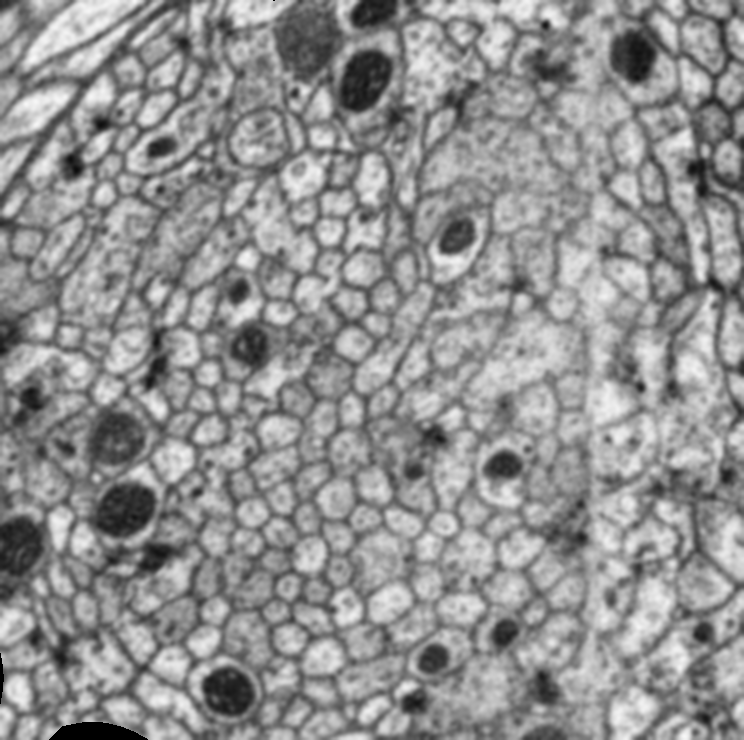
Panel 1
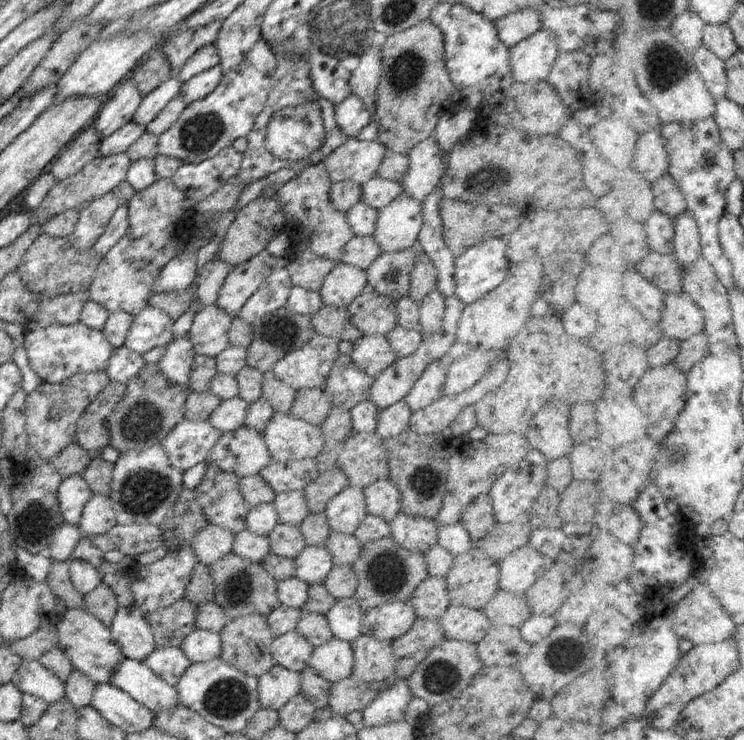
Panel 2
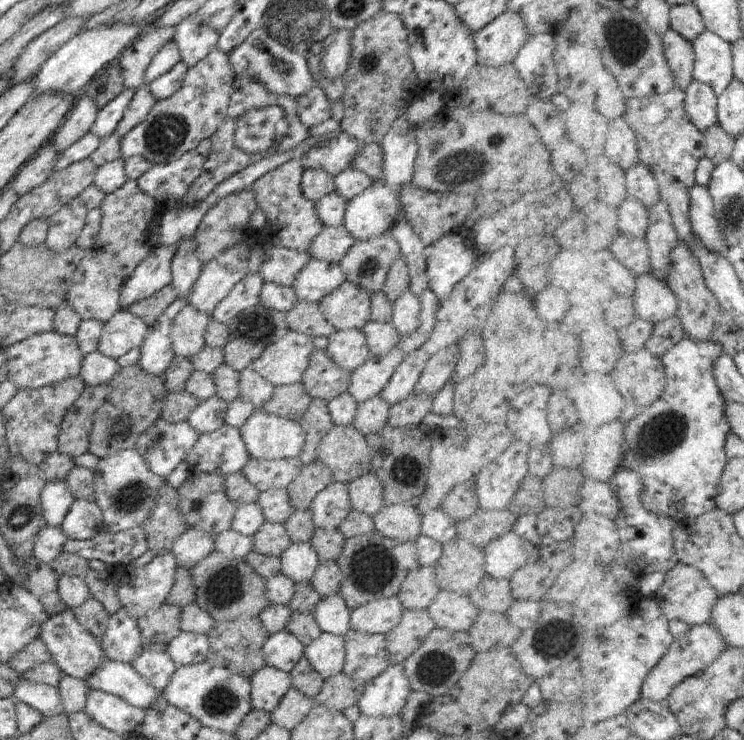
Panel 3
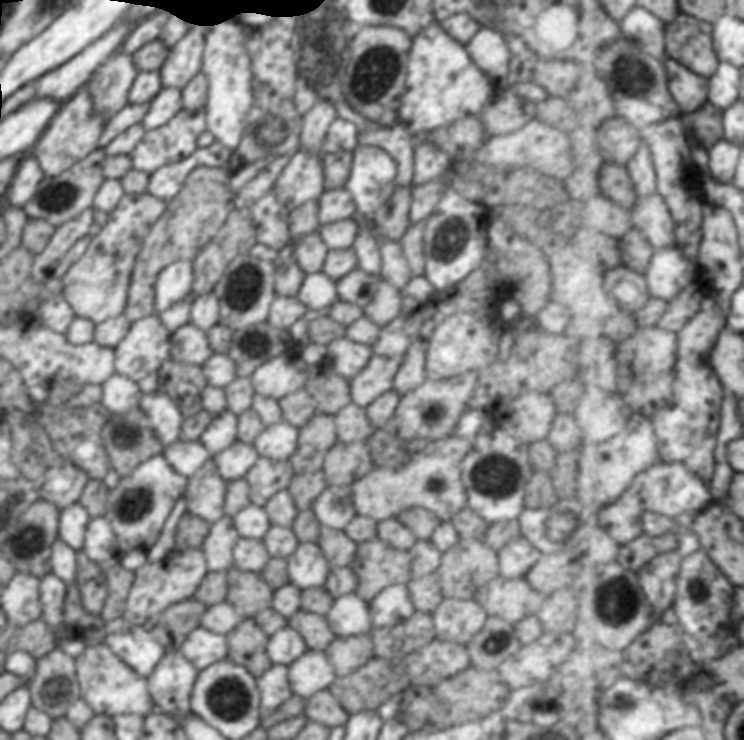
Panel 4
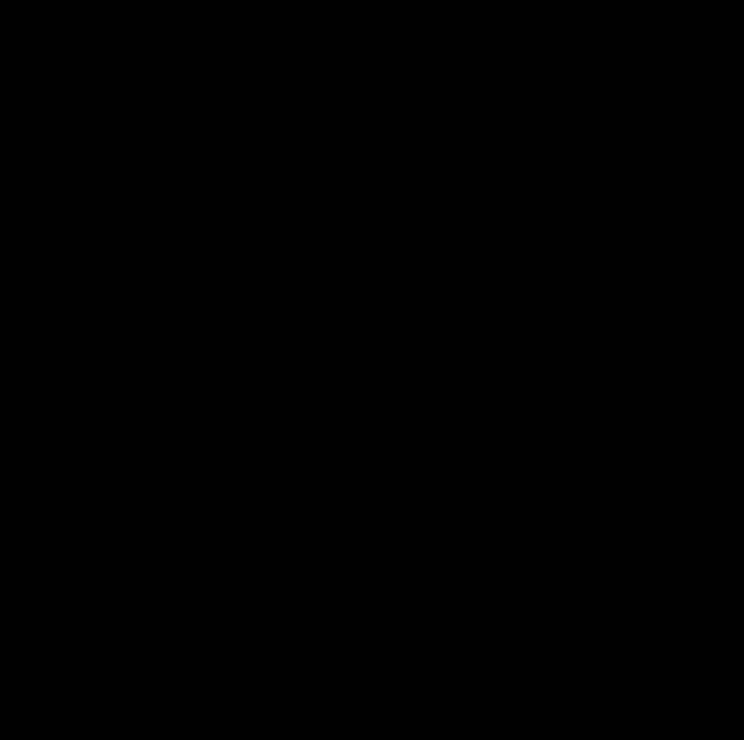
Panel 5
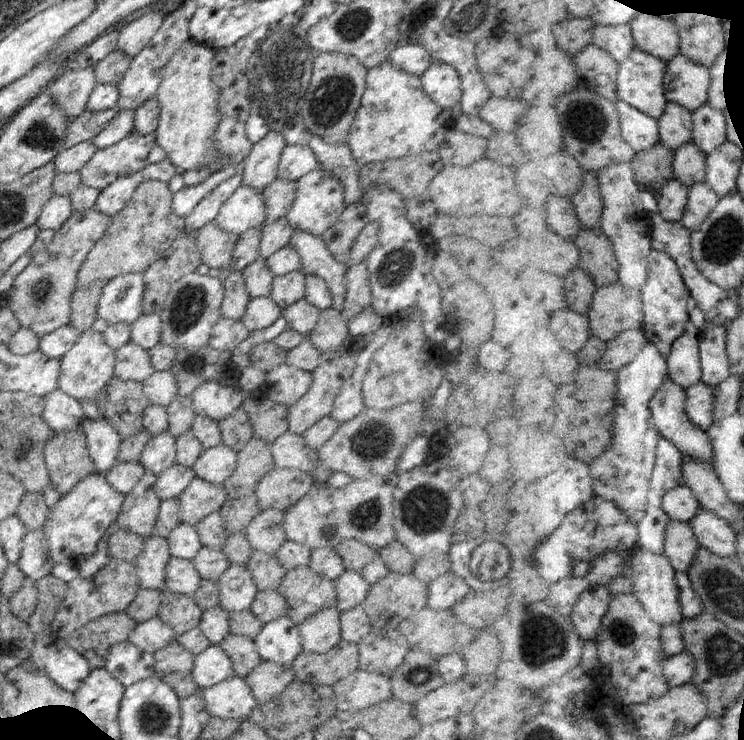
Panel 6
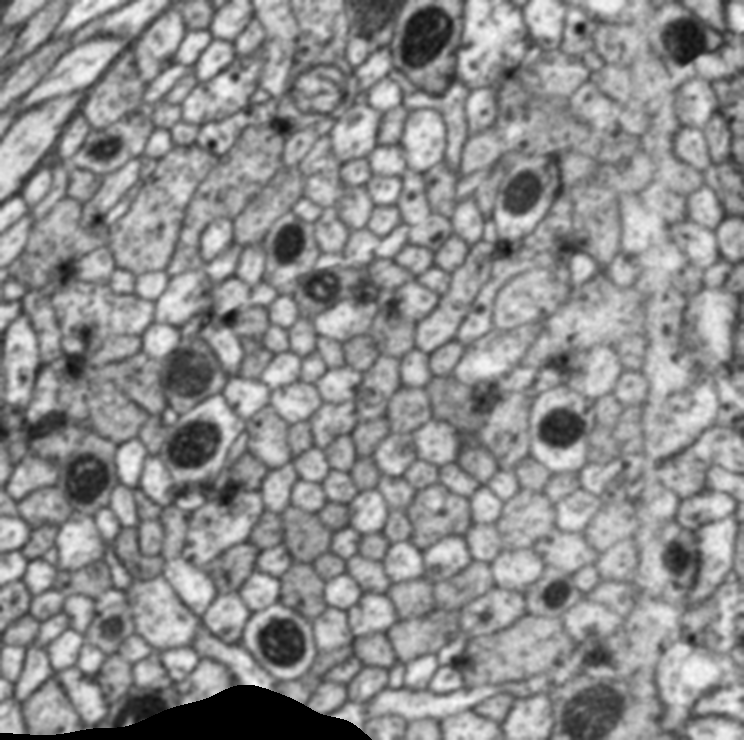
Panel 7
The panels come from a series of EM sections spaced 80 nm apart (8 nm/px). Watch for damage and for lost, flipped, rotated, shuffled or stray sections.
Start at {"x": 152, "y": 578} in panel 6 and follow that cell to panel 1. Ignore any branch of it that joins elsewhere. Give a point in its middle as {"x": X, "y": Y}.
{"x": 215, "y": 538}

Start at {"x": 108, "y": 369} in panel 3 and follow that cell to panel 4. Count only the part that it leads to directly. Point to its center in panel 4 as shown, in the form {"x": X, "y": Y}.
{"x": 121, "y": 394}

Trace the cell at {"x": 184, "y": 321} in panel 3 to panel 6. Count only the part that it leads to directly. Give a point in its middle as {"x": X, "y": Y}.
{"x": 132, "y": 363}

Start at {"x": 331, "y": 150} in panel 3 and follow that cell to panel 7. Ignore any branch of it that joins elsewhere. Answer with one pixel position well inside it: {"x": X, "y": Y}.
{"x": 355, "y": 135}

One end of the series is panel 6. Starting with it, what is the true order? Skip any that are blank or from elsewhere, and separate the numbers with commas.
6, 4, 7, 1, 2, 3

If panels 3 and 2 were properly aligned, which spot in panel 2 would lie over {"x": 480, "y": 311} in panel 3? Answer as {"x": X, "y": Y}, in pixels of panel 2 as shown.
{"x": 505, "y": 323}

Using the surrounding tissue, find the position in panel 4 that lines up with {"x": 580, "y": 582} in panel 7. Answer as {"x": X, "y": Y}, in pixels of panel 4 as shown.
{"x": 522, "y": 629}

